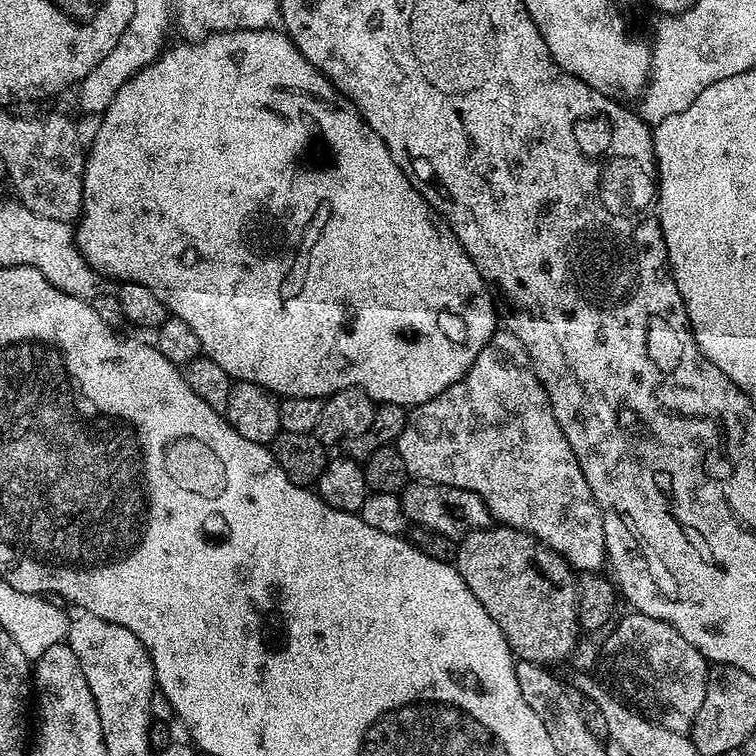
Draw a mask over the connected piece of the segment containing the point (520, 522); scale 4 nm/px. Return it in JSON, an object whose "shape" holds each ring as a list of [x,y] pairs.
{"shape":[[[497,330],[474,360],[474,366],[454,386],[408,412],[408,425],[395,442],[413,481],[470,490],[486,502],[501,525],[516,528],[544,547],[556,552],[577,573],[596,574],[606,564],[606,542],[598,506],[578,458],[554,418],[544,384],[536,376],[532,359],[515,331]]]}

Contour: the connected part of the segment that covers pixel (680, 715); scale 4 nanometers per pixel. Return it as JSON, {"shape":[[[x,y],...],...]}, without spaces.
{"shape":[[[635,610],[629,613],[622,620],[617,619],[609,636],[603,637],[603,663],[608,663],[617,686],[644,716],[666,730],[687,733],[702,707],[702,698],[706,698],[709,661],[674,626]]]}

